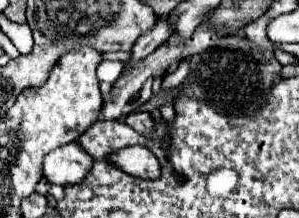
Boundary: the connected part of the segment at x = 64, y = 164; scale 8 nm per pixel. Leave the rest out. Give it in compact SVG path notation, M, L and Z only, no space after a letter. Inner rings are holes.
M78 143L62 145L62 149L54 149L54 153L44 157L44 177L50 183L58 185L76 185L86 177L94 165L94 159L82 149Z

